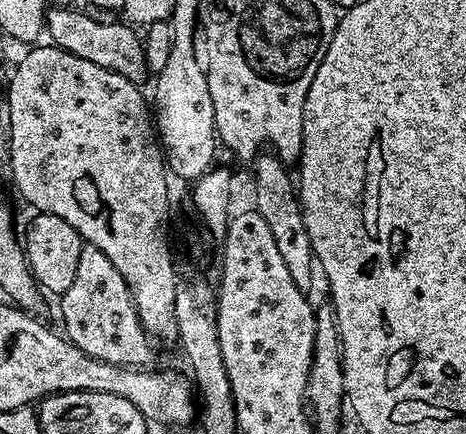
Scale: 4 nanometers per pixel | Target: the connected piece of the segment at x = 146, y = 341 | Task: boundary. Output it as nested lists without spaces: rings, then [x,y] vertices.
[[[84,243],[77,262],[77,275],[69,286],[69,291],[61,295],[63,319],[62,332],[71,344],[77,346],[85,355],[101,359],[105,363],[147,367],[152,364],[152,338],[143,330],[133,295],[121,279],[121,271],[109,263],[105,251]]]

